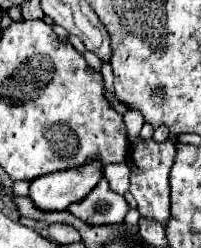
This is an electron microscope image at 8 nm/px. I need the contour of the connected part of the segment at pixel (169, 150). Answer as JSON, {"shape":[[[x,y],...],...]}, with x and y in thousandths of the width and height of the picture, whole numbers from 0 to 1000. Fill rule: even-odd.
{"shape":[[[766,565],[687,573],[667,597],[647,597],[647,774],[687,815],[687,855],[716,887],[766,887],[796,903],[836,903],[846,887],[846,750],[836,750],[836,694],[856,669],[876,621],[876,589],[826,565],[806,581],[776,581]]]}

